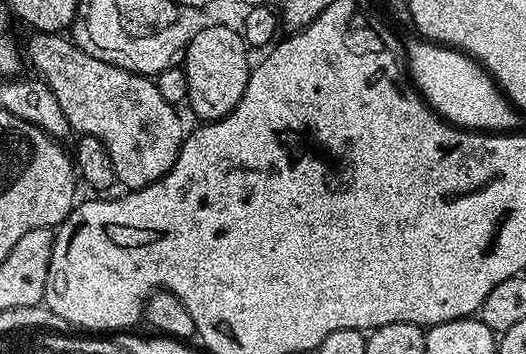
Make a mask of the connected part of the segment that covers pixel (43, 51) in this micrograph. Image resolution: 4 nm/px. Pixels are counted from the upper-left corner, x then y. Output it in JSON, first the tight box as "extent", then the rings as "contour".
{"extent":[24,30,186,191],"contour":[[[36,30],[30,35],[24,44],[29,65],[31,62],[37,70],[35,73],[53,90],[71,131],[98,138],[108,146],[116,182],[127,191],[138,191],[162,180],[179,156],[186,129],[175,105],[161,97],[157,83],[149,77],[84,54],[61,33]]]}

